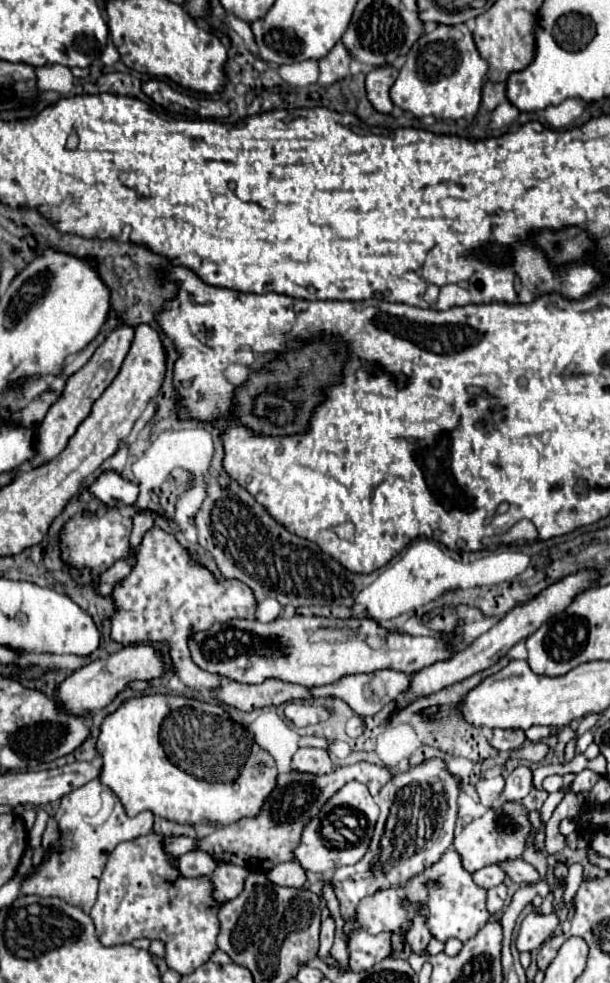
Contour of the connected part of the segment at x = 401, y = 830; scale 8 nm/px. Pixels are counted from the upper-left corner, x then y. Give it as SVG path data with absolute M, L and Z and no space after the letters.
M427 759L417 767L409 767L379 791L381 815L369 851L357 865L339 867L331 879L343 917L353 917L363 897L387 885L399 885L399 881L407 881L407 877L415 877L415 873L423 873L427 865L439 861L453 843L459 793L461 785L449 773L443 759Z

